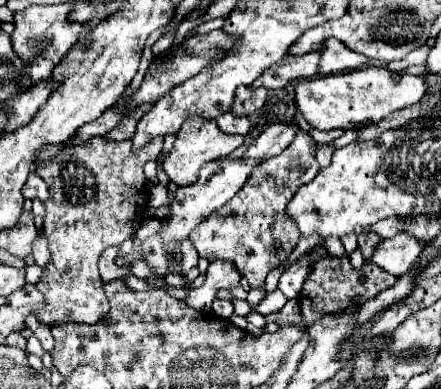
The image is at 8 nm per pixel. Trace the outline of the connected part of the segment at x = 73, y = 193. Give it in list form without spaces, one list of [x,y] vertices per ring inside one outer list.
[[[93,137],[93,141],[85,145],[65,145],[61,153],[69,153],[69,159],[55,157],[35,169],[51,189],[51,197],[45,201],[47,215],[43,223],[51,261],[43,267],[43,275],[37,283],[45,303],[31,311],[39,323],[51,327],[66,322],[94,325],[108,312],[109,302],[101,290],[103,283],[97,259],[103,249],[121,245],[139,229],[143,211],[147,209],[147,179],[143,165],[149,159],[157,159],[161,147],[163,139],[155,137],[149,145],[131,153],[131,141],[105,141],[103,137]]]

